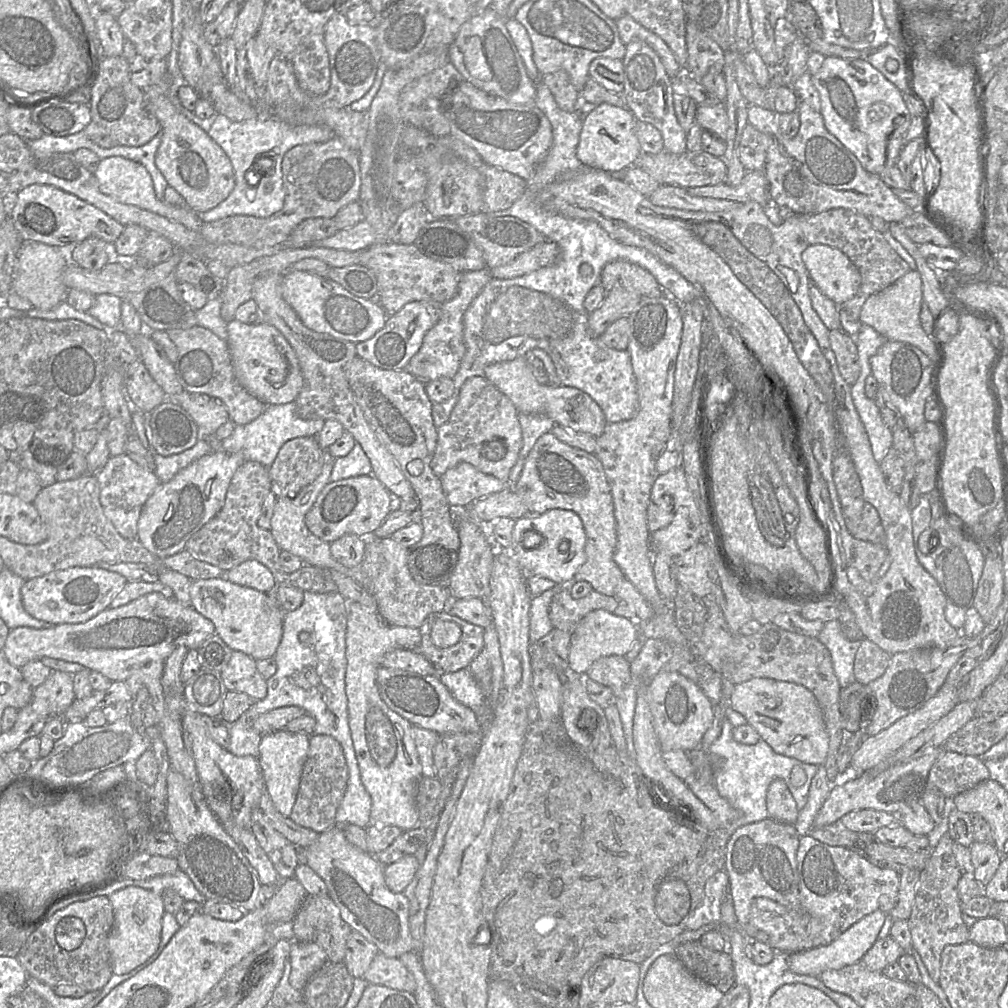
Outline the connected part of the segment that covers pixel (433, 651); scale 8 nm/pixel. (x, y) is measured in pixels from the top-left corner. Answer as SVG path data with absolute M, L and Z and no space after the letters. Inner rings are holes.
M447 611L430 615L420 626L419 632L421 635L421 643L417 650L433 665L433 667L436 669L436 673L452 673L468 668L470 663L479 654L484 645L484 628L466 622L465 620L452 615ZM438 620L453 622L458 625L461 635L457 643L444 649L437 648L432 643L430 635L431 629Z

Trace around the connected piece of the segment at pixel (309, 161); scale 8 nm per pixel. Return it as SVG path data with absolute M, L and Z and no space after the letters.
M333 137L330 140L323 142L323 143L310 143L310 144L303 144L298 145L287 151L282 160L282 174L283 174L283 186L285 189L285 202L281 210L274 213L273 215L266 217L266 218L259 218L250 215L232 215L228 216L216 221L212 222L204 222L202 223L199 234L203 236L203 238L212 244L225 244L225 243L234 243L239 244L246 247L252 248L263 248L263 247L273 247L273 246L283 246L283 243L289 237L291 231L303 220L309 218L333 218L336 213L343 208L344 206L348 205L351 202L357 201L360 194L360 187L361 187L361 174L360 174L360 164L358 153L350 149L340 138Z

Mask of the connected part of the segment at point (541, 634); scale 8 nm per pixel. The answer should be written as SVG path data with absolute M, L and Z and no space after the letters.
M555 586L552 589L542 593L541 595L531 597L531 604L530 604L530 610L529 610L529 639L530 644L534 644L538 642L539 640L543 639L545 636L549 634L550 631L552 631L553 625L549 619L549 608L551 601L553 597L561 590L562 588L567 587L560 587Z

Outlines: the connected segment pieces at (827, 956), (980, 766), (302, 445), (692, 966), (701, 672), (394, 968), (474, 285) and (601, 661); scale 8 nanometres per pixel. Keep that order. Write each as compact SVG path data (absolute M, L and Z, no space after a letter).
M876 910L854 923L838 938L825 946L786 955L786 962L790 970L796 974L819 977L826 970L838 970L861 961L865 953L876 942L878 934L884 924L885 912Z
M943 751L930 769L926 789L937 789L946 798L954 798L989 777L988 768L978 756Z
M298 437L286 442L269 468L271 492L275 494L276 498L295 497L321 474L327 458L327 450L320 447L316 437Z
M696 940L677 946L674 955L693 975L723 994L735 984L733 963L728 952L711 950Z
M698 659L689 664L681 666L678 672L685 676L687 679L694 682L703 691L703 693L712 703L714 713L714 706L719 702L721 697L722 676L716 673L708 664Z
M377 953L363 978L368 985L384 986L414 994L416 985L412 975L398 958Z
M488 269L461 273L456 294L450 300L440 305L438 321L427 331L419 351L410 359L404 371L413 375L424 384L441 377L452 379L455 376L461 359L465 354L463 338L464 313L490 279L491 276Z
M604 656L596 660L585 677L612 689L614 698L631 682L629 662L624 656Z

